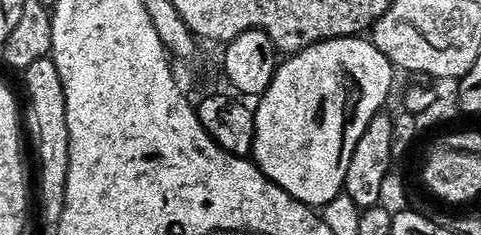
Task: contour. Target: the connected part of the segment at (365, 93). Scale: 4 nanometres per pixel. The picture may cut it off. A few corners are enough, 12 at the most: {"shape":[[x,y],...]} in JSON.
{"shape":[[372,39],[290,55],[252,159],[301,204],[342,195],[393,88]]}

